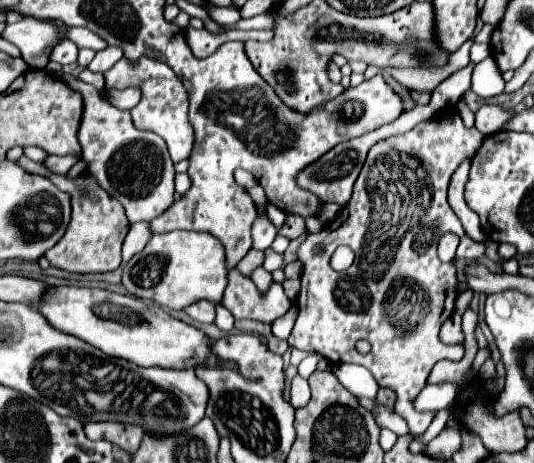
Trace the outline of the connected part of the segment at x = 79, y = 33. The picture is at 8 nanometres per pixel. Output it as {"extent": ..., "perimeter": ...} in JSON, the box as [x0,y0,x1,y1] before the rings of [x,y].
{"extent":[69,28,107,50],"perimeter":[[[69,28],[69,38],[71,38],[79,48],[81,48],[81,46],[97,48],[97,50],[107,48],[107,44],[105,44],[97,34],[93,34],[91,30],[85,30],[85,28]]]}

